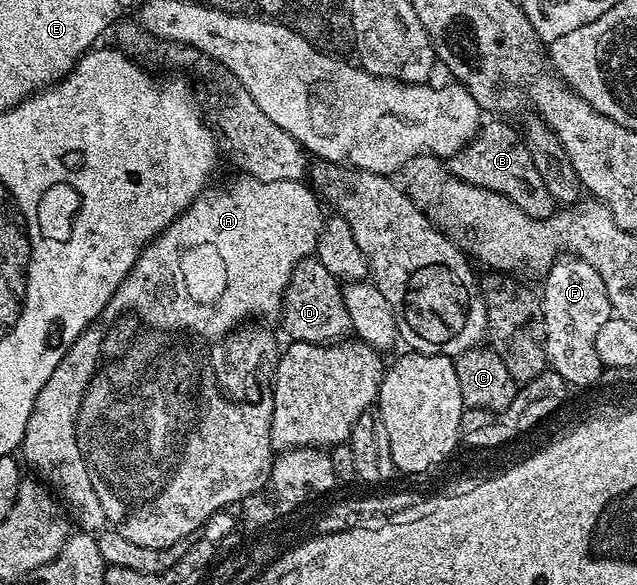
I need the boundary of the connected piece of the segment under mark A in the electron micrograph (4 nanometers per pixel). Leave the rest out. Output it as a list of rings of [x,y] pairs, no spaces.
[[[248,176],[240,177],[226,188],[225,194],[209,194],[210,192],[198,194],[197,199],[182,214],[179,214],[163,233],[158,234],[152,242],[146,245],[141,255],[135,260],[135,264],[127,272],[127,276],[116,287],[117,302],[113,302],[113,307],[117,306],[115,314],[117,314],[117,310],[127,312],[129,310],[127,306],[133,306],[135,312],[145,314],[145,318],[149,318],[149,322],[153,322],[153,326],[189,326],[189,330],[201,330],[201,334],[217,334],[224,339],[230,332],[236,331],[246,320],[261,320],[257,318],[269,318],[272,314],[274,317],[280,311],[281,296],[291,280],[291,272],[295,272],[297,265],[303,259],[310,257],[317,249],[319,232],[323,228],[323,213],[321,214],[321,206],[317,203],[318,195],[316,193],[313,195],[305,187],[304,181],[271,180],[264,182]]]

